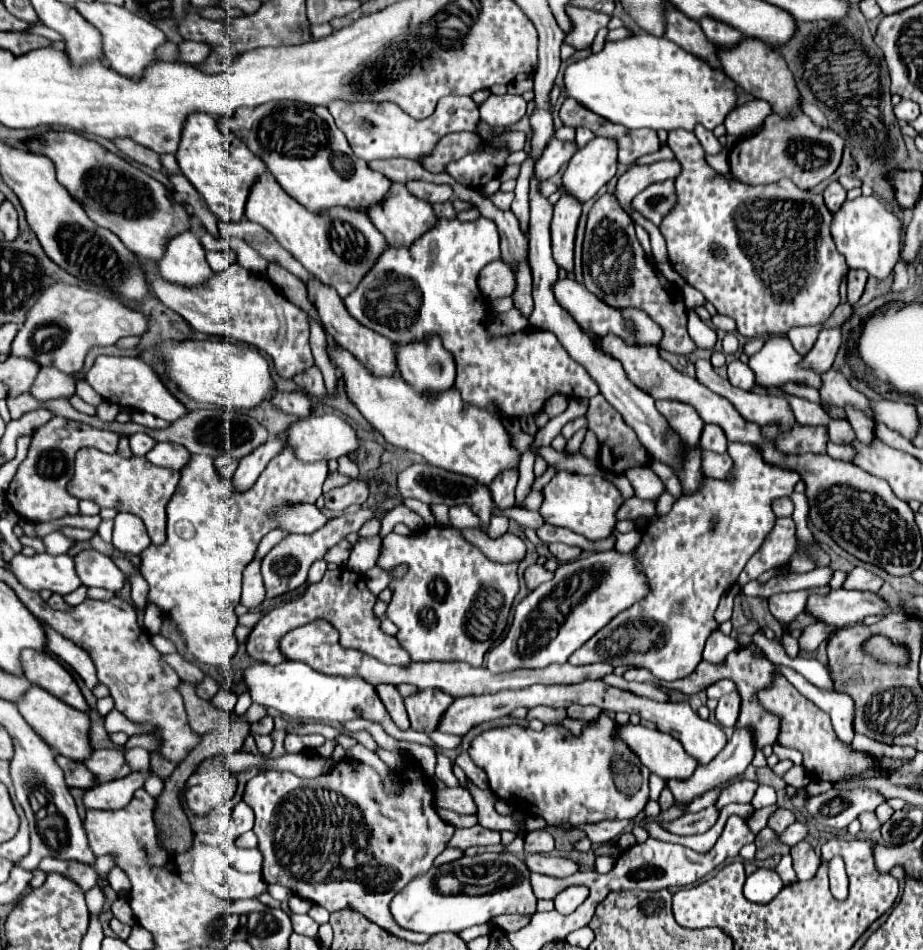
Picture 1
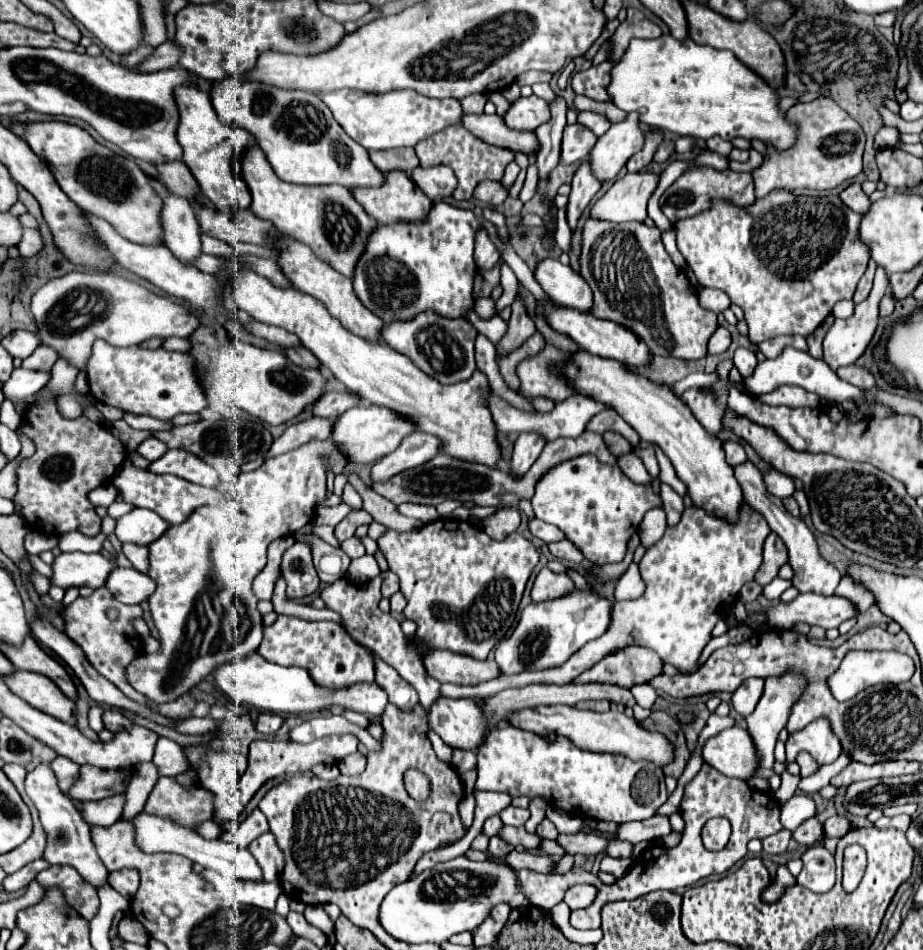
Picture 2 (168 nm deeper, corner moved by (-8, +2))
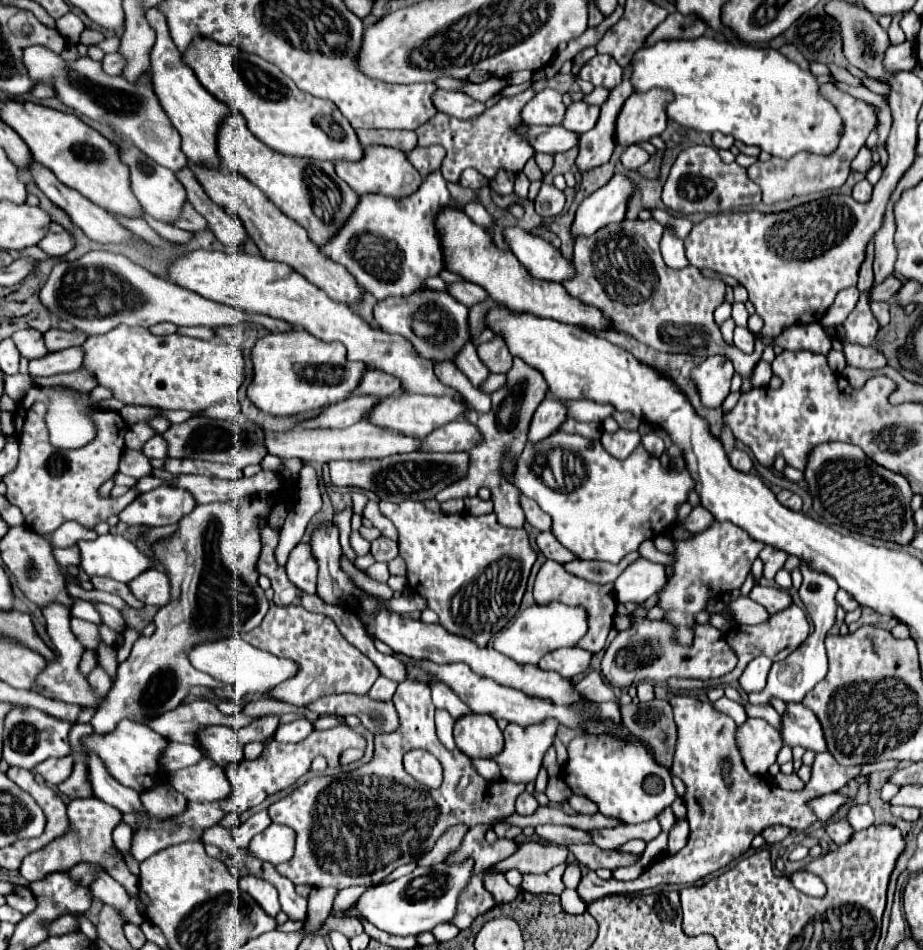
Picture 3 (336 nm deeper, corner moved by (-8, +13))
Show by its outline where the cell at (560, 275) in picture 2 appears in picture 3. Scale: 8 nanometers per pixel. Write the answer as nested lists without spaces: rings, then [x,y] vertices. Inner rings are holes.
[[[506,228],[504,236],[512,254],[520,260],[522,266],[526,266],[526,270],[534,278],[558,284],[564,284],[568,282],[568,278],[572,278],[572,262],[566,260],[560,250],[554,248],[550,242],[530,232],[524,232],[522,228]]]

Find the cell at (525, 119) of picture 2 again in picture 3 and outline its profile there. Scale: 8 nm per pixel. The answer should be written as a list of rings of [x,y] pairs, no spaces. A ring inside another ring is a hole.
[[[544,88],[534,94],[532,102],[528,102],[522,110],[522,120],[526,124],[546,124],[546,126],[556,126],[562,122],[566,112],[566,106],[562,104],[562,94]]]

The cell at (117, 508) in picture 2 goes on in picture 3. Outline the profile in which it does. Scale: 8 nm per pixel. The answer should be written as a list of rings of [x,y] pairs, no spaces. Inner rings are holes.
[[[144,476],[144,478],[140,478],[138,482],[136,482],[136,486],[132,486],[132,490],[136,490],[136,492],[148,492],[148,490],[152,490],[152,488],[156,488],[156,486],[162,486],[164,484],[164,480],[160,480],[158,476]]]

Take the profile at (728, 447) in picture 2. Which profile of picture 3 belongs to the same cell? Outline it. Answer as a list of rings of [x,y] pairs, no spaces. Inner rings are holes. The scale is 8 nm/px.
[[[732,450],[730,454],[730,464],[736,468],[736,470],[742,470],[742,472],[750,472],[752,470],[752,460],[750,456],[744,452],[744,450]]]

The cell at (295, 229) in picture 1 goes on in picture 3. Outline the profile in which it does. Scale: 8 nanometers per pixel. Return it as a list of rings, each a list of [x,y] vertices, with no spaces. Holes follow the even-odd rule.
[[[232,112],[220,126],[218,154],[228,168],[248,178],[268,196],[268,200],[278,210],[306,228],[310,240],[320,248],[336,236],[336,230],[340,230],[344,222],[348,222],[352,210],[356,208],[356,202],[360,200],[356,192],[352,192],[352,188],[338,178],[332,162],[290,158],[270,150],[248,130],[244,118],[238,112]]]

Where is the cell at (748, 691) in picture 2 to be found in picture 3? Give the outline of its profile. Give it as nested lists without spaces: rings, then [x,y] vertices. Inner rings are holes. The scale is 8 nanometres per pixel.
[[[766,656],[754,658],[754,660],[746,666],[744,674],[742,674],[740,680],[738,680],[738,682],[740,682],[740,688],[742,688],[746,694],[750,694],[750,692],[762,692],[762,690],[764,690],[764,684],[766,684],[766,676],[768,676],[770,666],[772,666],[772,660],[770,660],[770,658],[766,658]]]

